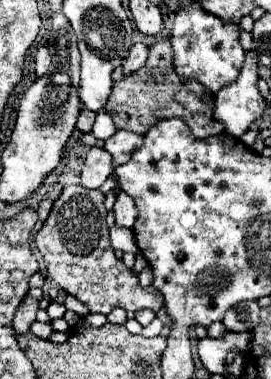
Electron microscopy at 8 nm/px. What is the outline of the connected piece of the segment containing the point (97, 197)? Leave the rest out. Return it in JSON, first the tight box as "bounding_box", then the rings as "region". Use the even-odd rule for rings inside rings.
{"bounding_box":[35,185,163,315],"region":[[[81,185],[63,187],[47,221],[35,235],[35,245],[43,255],[47,275],[63,291],[85,303],[91,313],[109,315],[115,307],[123,307],[125,311],[159,311],[163,307],[163,295],[159,295],[153,285],[141,287],[137,275],[113,253],[109,243],[109,227],[105,223],[107,211],[103,207],[103,199],[105,195],[99,189],[91,191],[83,189]]]}

